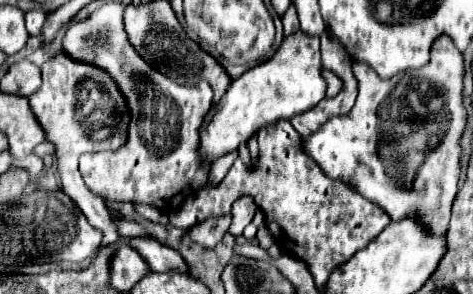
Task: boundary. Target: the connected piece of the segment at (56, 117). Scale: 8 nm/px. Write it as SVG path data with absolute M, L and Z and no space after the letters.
M58 51L56 55L52 55L52 59L48 59L42 65L42 87L36 93L32 93L28 99L30 99L30 109L32 109L34 117L38 119L38 123L42 125L42 129L46 133L46 141L50 141L54 145L54 157L58 161L62 191L80 207L80 211L88 217L90 225L94 225L96 229L100 229L104 233L102 245L108 245L108 243L114 243L120 235L116 233L116 227L110 223L110 213L104 205L104 199L86 187L86 183L82 181L80 169L78 169L80 155L98 149L98 143L90 139L88 127L84 125L84 121L78 113L76 89L78 89L80 81L82 81L82 71L78 69L78 61L74 61L64 51Z

